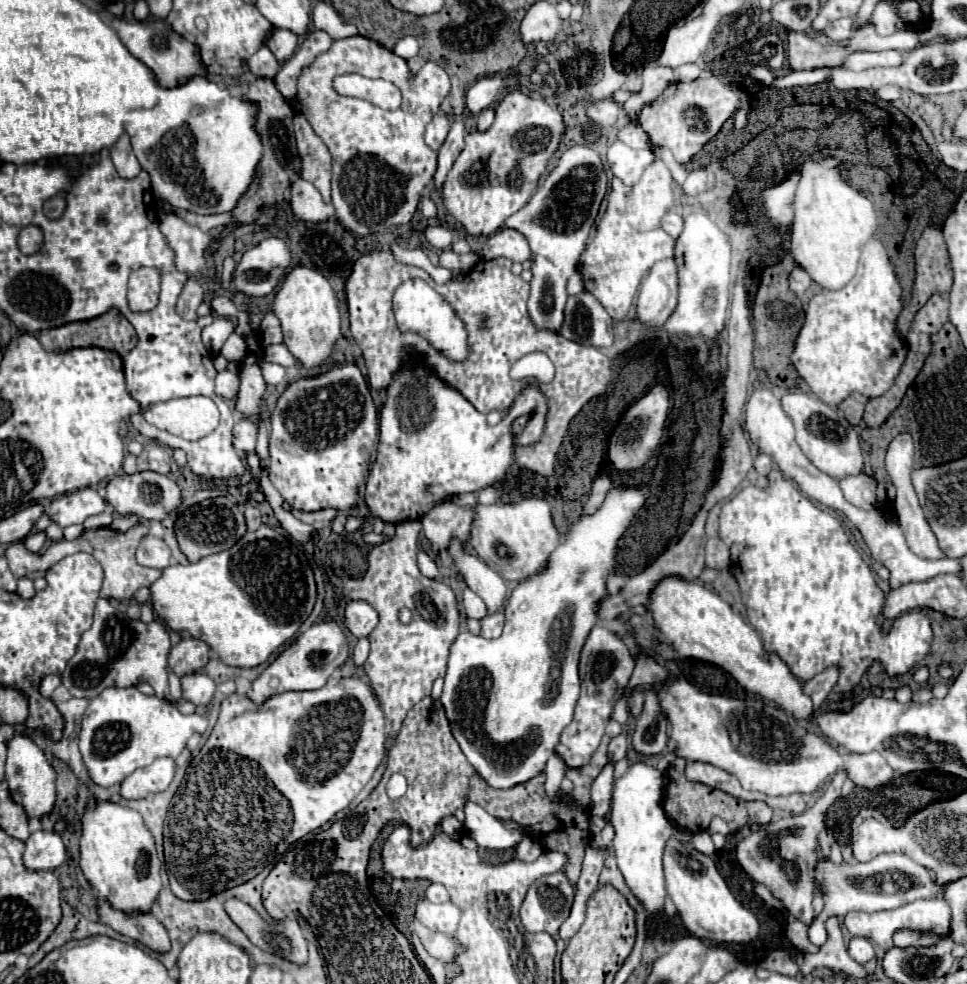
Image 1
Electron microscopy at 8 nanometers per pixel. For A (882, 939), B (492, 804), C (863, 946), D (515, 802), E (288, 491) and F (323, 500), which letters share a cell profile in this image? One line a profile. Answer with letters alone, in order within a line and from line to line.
A
B D
C
E F

